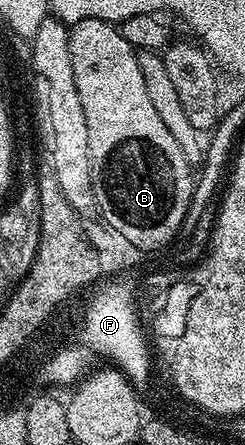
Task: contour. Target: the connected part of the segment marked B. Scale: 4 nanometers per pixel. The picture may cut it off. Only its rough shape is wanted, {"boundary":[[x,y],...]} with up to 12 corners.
{"boundary":[[70,25],[98,215],[135,248],[180,235],[193,165],[137,48]]}

